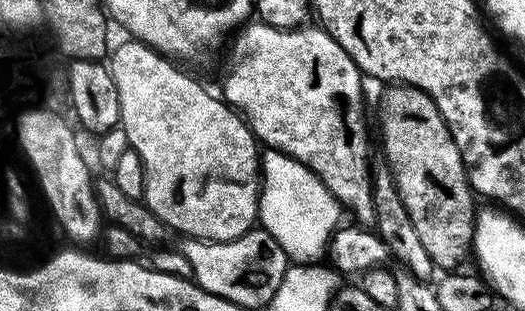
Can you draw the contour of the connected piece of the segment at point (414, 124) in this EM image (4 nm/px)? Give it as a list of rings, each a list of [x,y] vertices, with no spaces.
[[[390,84],[384,89],[386,90],[381,94],[378,104],[382,155],[389,164],[393,182],[406,208],[408,218],[434,266],[444,272],[455,271],[471,253],[476,215],[474,191],[469,184],[461,153],[453,140],[449,126],[445,124],[445,118],[438,112],[437,105],[428,93],[422,92],[416,86],[403,84]]]

